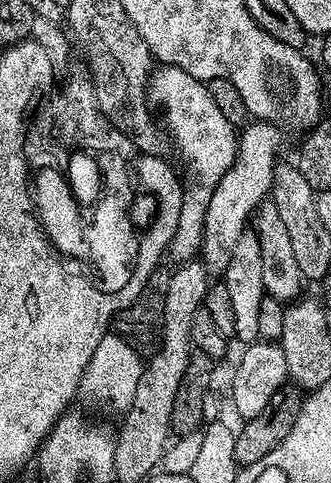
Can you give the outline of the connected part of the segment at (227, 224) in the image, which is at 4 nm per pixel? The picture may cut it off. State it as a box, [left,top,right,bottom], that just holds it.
[201,122,283,278]

